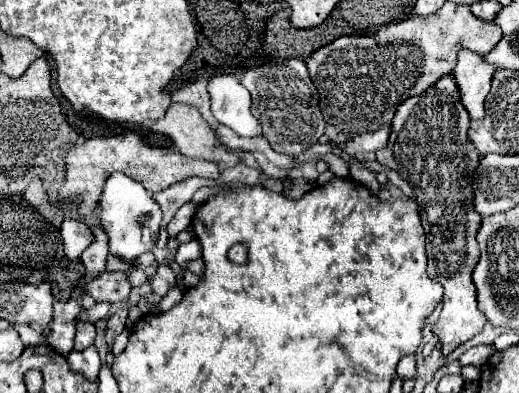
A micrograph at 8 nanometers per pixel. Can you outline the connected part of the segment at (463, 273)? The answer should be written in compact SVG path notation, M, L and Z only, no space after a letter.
M454 74L442 76L430 90L416 98L408 98L400 104L392 120L392 132L388 146L376 152L378 162L400 174L414 190L414 200L422 216L426 232L428 276L444 286L444 306L434 334L442 342L442 354L450 354L482 332L488 318L478 308L476 286L472 282L472 270L480 260L480 248L476 234L482 216L474 208L474 172L480 164L480 152L468 138L470 116L460 102L460 88Z

